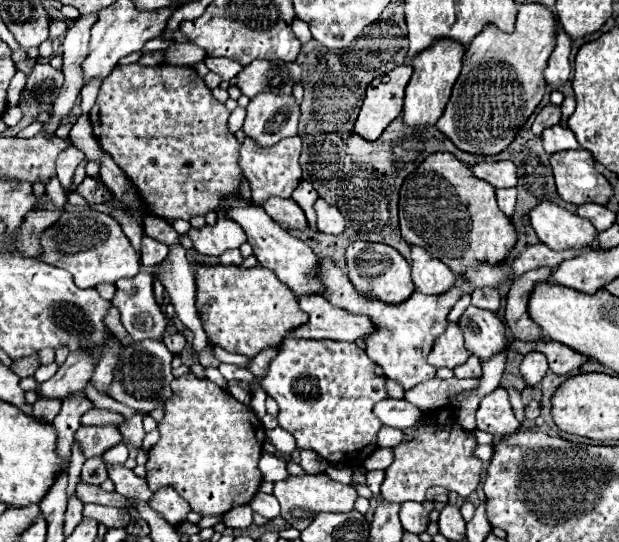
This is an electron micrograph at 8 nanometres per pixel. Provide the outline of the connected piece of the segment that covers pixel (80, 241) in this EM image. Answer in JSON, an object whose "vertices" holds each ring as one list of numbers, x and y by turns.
{"vertices":[[82,210,78,214,64,212,62,218,42,236,42,260,68,270,80,288,96,288,102,282,116,282,140,272,140,252,130,244,122,226,110,216,96,210]]}

